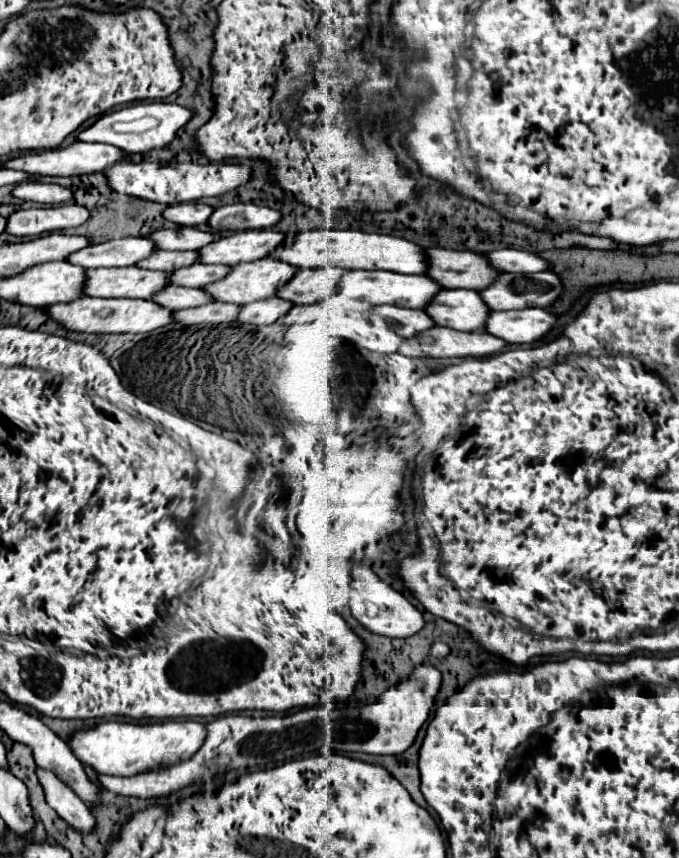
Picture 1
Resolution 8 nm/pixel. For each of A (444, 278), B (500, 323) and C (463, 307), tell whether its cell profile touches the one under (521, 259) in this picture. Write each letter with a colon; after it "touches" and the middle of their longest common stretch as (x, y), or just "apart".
A: touches (491, 265)
B: apart
C: apart

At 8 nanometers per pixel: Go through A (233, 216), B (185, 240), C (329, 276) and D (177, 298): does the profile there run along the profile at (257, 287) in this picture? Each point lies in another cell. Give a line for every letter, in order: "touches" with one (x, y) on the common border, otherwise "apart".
A: apart
B: apart
C: touches (287, 281)
D: touches (209, 292)

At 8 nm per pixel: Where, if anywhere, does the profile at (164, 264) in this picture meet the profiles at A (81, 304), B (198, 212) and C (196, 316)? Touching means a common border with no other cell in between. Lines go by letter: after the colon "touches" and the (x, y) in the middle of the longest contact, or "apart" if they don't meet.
A: apart
B: apart
C: apart

